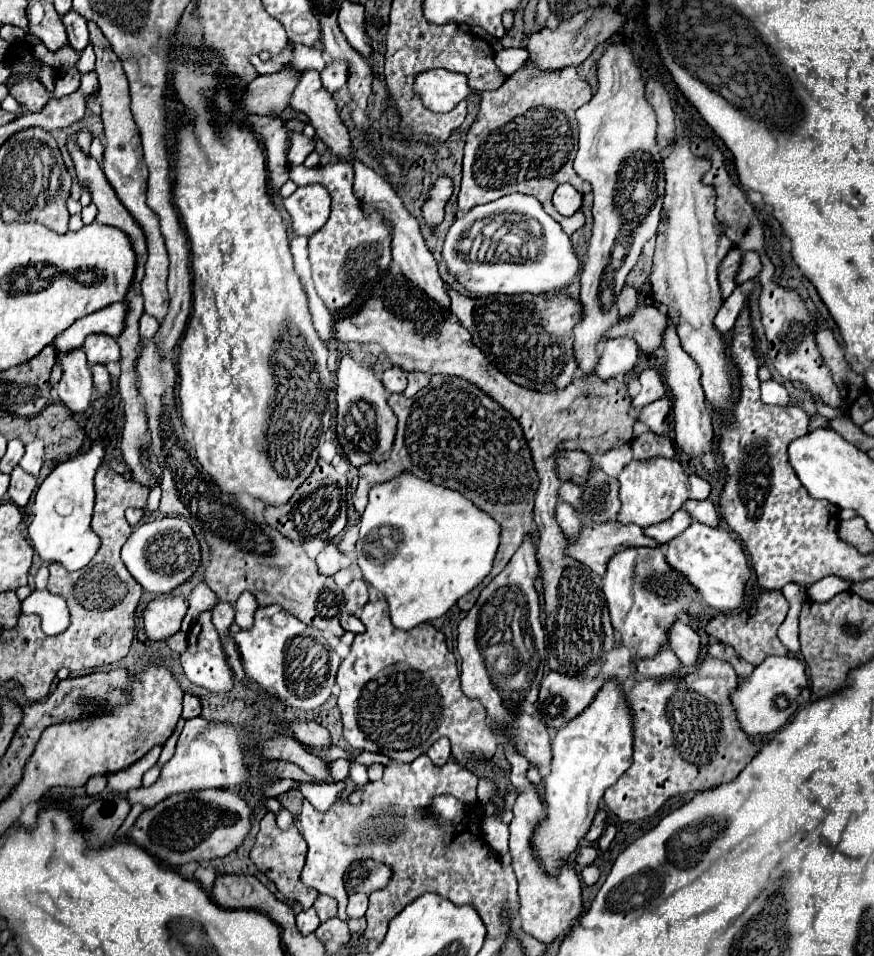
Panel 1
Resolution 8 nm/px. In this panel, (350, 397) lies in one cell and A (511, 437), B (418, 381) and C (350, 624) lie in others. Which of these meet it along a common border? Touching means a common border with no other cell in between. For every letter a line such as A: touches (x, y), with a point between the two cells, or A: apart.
A: touches (394, 435)
B: apart
C: apart

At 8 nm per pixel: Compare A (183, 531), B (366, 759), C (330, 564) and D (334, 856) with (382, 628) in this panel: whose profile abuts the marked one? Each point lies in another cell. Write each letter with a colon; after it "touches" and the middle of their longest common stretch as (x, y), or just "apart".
A: apart
B: touches (376, 752)
C: apart
D: touches (410, 762)

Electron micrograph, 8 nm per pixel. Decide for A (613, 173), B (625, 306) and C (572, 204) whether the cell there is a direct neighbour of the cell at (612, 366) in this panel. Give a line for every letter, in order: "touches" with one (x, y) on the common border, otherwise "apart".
A: touches (599, 356)
B: apart
C: apart

